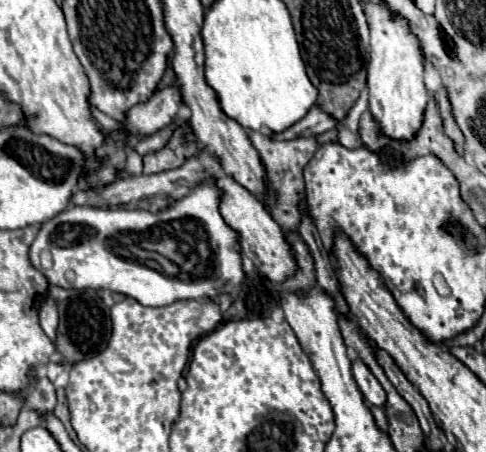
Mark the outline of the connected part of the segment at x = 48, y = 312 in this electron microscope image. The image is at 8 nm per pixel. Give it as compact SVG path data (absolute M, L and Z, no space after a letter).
M45 298L45 302L41 304L39 322L41 322L41 328L45 330L45 334L49 334L53 340L55 330L57 330L57 302L53 298Z

